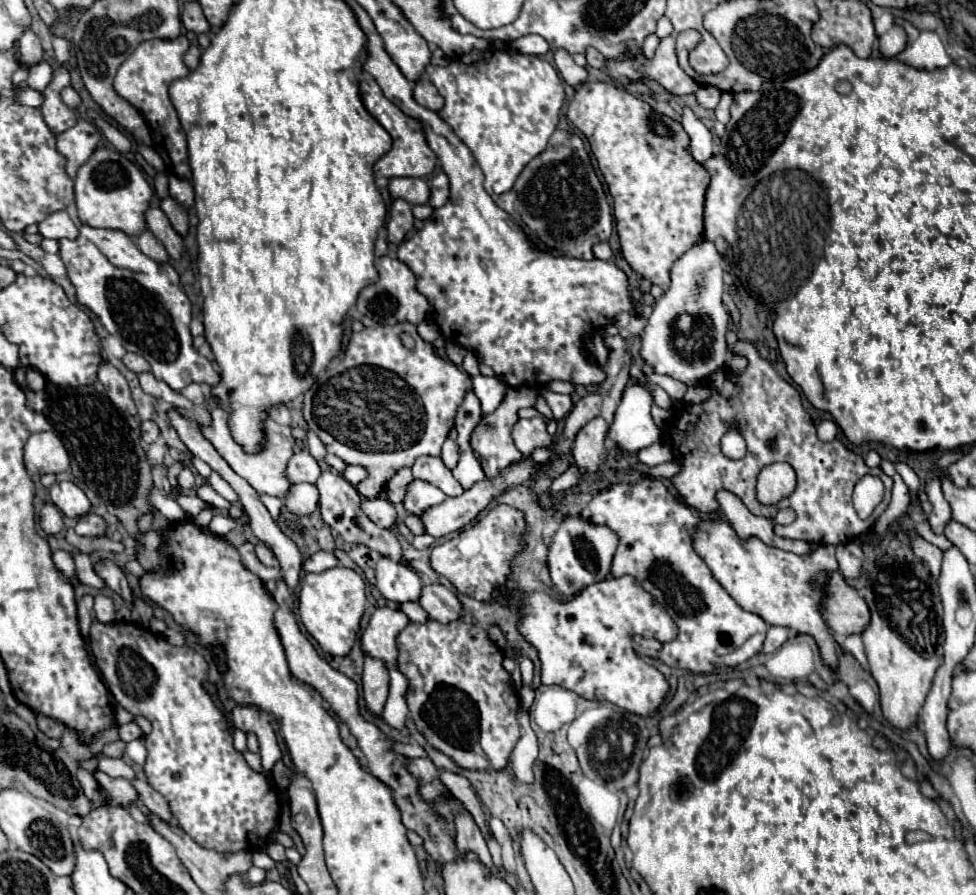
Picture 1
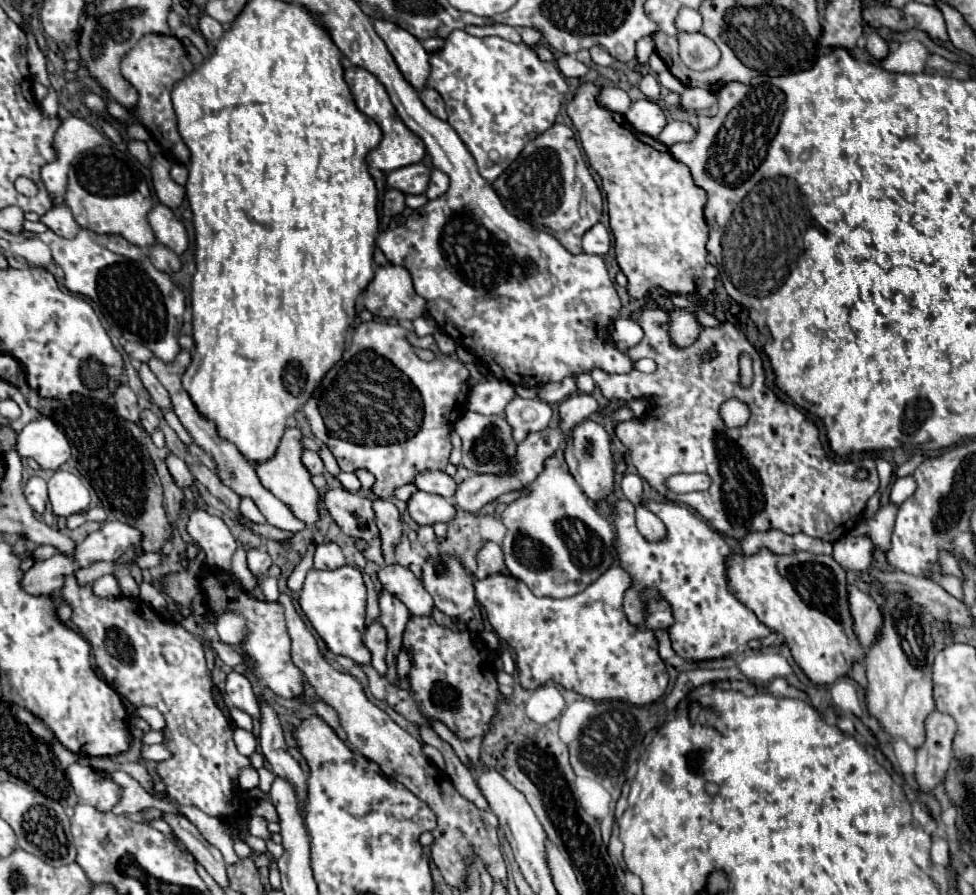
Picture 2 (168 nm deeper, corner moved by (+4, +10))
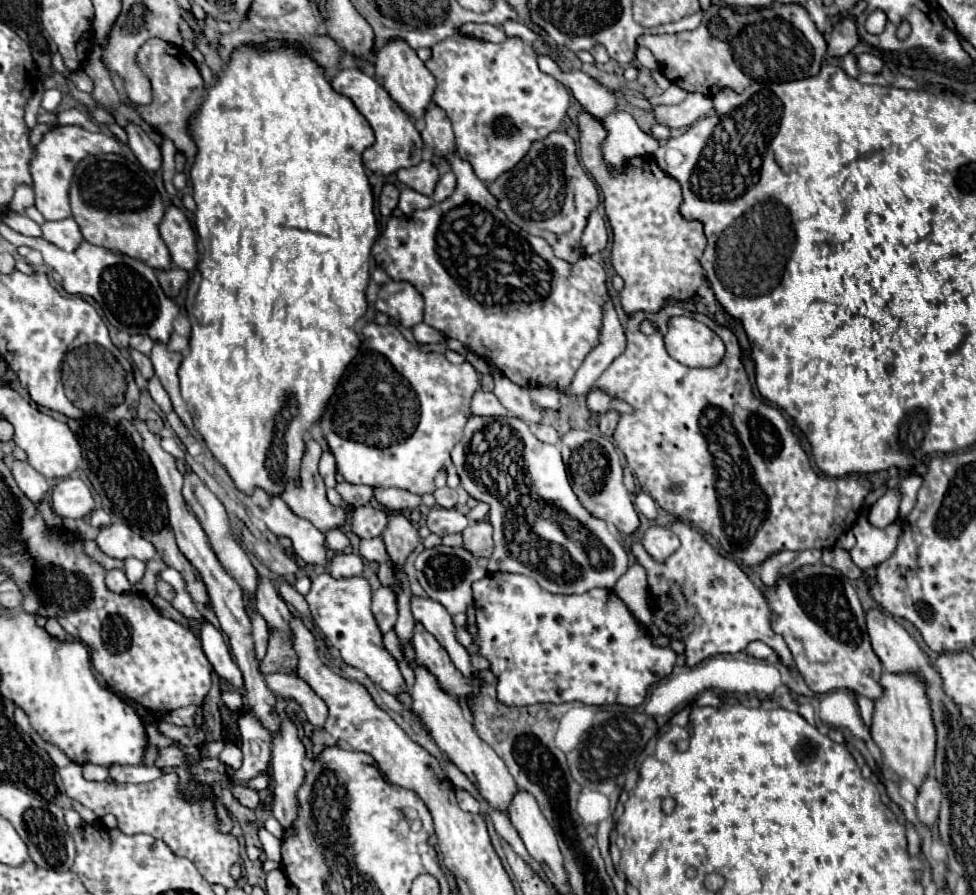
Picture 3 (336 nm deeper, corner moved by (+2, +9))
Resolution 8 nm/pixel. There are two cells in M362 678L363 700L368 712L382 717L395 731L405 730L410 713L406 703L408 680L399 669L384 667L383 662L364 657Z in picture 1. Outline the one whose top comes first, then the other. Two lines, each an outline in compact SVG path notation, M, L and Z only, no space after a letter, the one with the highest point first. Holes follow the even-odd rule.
M369 656L364 657L362 678L363 700L368 712L382 717L385 703L389 695L389 671L383 662Z
M391 668L389 671L389 695L387 703L385 703L382 720L386 725L395 731L405 730L406 720L410 713L406 703L406 690L408 688L408 680L399 672L399 669Z

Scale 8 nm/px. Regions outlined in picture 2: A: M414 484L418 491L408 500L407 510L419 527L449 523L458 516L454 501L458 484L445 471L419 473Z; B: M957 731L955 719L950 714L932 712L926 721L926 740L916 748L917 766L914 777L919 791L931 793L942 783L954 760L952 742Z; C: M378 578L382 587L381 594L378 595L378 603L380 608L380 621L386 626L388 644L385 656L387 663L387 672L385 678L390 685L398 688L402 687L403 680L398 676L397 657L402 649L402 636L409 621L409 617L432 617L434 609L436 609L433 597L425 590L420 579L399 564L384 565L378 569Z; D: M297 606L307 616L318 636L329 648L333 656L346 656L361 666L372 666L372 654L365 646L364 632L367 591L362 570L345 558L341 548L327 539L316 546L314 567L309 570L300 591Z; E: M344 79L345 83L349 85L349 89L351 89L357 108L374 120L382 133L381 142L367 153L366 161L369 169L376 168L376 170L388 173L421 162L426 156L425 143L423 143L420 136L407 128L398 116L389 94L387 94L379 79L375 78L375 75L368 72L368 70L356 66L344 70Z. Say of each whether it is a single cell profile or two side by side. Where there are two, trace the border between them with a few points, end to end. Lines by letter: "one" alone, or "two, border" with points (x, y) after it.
A: two, border (418, 491), (436, 495), (453, 499)
B: one
C: two, border (382, 588), (384, 587), (392, 593), (407, 608), (411, 615)
D: two, border (350, 563), (342, 565), (337, 569), (317, 569), (313, 567)
E: one

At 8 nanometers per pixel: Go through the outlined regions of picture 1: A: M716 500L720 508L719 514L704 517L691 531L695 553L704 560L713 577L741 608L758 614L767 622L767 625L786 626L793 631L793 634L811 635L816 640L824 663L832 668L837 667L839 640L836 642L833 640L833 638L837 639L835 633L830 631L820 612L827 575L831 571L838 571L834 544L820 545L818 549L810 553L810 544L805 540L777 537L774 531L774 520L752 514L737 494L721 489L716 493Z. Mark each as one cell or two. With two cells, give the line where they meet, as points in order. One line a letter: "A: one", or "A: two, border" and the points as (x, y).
A: two, border (719, 514), (741, 537), (756, 535), (768, 545), (798, 554), (809, 553)

